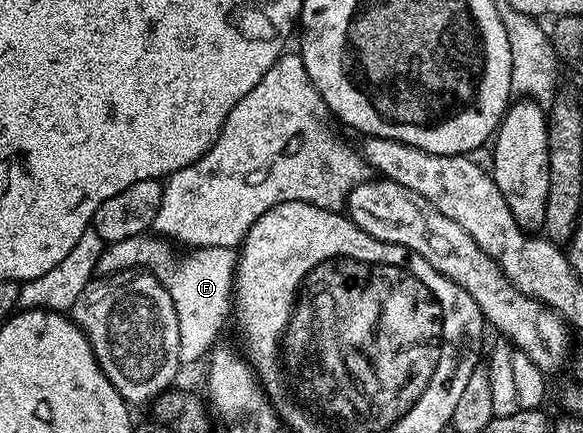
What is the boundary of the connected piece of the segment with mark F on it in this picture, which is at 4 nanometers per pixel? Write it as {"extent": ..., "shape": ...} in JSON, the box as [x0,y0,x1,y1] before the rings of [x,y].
{"extent":[96,232,238,368],"shape":[[[145,232],[138,236],[130,236],[126,240],[107,243],[96,265],[96,274],[107,276],[109,274],[117,274],[123,270],[143,268],[164,285],[166,292],[172,297],[174,312],[178,316],[178,356],[180,357],[180,364],[181,367],[188,368],[188,366],[194,365],[195,362],[201,361],[200,363],[203,363],[211,355],[214,347],[217,345],[216,337],[219,336],[220,329],[224,326],[224,321],[227,318],[229,321],[230,309],[234,304],[234,283],[236,280],[236,260],[238,254],[230,246],[226,248],[201,246],[185,253],[188,255],[179,262],[171,248],[173,249],[163,237],[157,236],[152,232]]]}

